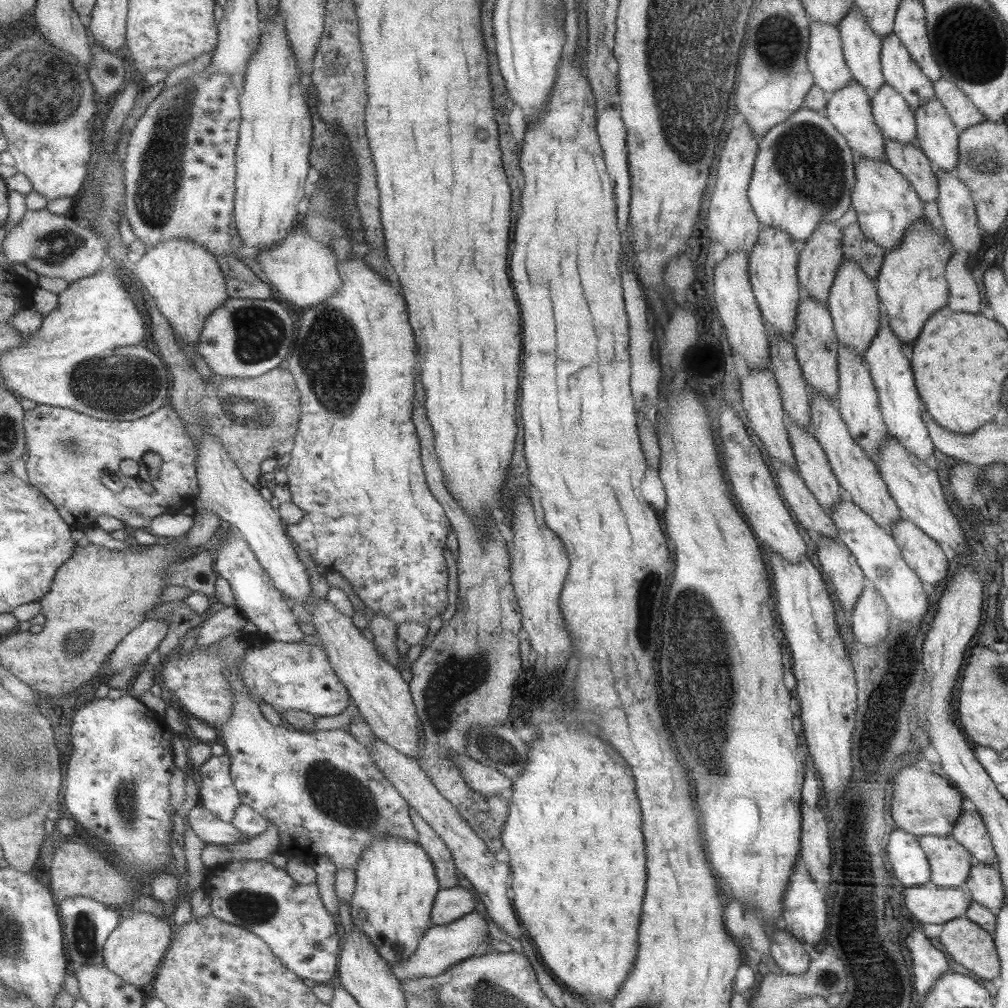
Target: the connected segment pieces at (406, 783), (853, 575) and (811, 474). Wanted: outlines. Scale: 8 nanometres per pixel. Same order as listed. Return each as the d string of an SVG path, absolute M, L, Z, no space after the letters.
M377 734L373 744L369 751L374 756L376 764L387 773L396 788L399 788L400 792L407 797L408 802L422 814L449 844L454 857L456 857L459 870L464 873L481 894L492 920L517 940L522 936L527 936L528 930L524 930L522 919L515 908L515 901L511 897L510 878L513 874L511 863L500 862L498 856L494 857L495 852L492 852L487 840L484 840L484 837L480 836L475 828L472 828L472 825L464 818L463 813L459 812L458 806L452 804L452 801L448 800L443 792L440 792L440 788L436 786L430 774L424 770L420 759L406 755L399 748L378 738Z
M825 535L816 536L815 539L822 572L830 578L840 605L850 619L850 613L857 606L864 590L865 574L858 566L856 557L836 540Z
M789 420L786 421L785 428L788 429L799 476L809 492L820 502L820 506L829 515L832 514L840 498L846 495L826 459L823 447L813 433L806 432L806 428Z

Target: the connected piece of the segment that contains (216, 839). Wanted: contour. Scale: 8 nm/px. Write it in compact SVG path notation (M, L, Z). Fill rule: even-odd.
M201 801L190 811L188 822L194 832L207 844L231 845L244 841L244 833L238 826L222 820Z

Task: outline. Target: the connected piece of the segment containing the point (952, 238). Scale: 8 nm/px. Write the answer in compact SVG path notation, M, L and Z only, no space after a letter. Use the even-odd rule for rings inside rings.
M935 169L935 172L939 186L936 201L946 237L953 245L955 253L966 250L969 256L976 256L982 246L983 231L978 224L972 192L953 172L939 169Z

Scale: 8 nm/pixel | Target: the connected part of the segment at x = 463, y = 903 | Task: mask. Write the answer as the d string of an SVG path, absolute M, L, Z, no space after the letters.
M463 886L443 888L438 895L432 920L436 925L452 924L478 908L475 893Z

